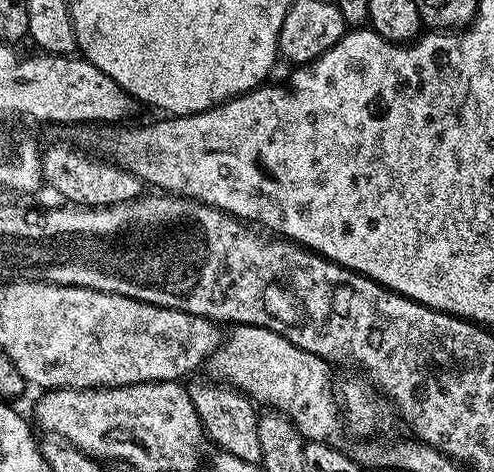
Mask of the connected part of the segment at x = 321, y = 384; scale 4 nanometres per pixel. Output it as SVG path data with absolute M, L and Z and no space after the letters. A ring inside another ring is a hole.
M237 325L230 330L231 334L224 336L219 346L211 352L205 362L210 376L216 382L230 386L239 392L246 394L251 401L266 407L268 410L284 413L297 427L297 431L307 441L326 441L335 439L341 429L341 405L337 400L337 393L331 390L332 366L322 357L307 353L301 347L289 343L277 331L269 331L265 327L256 325Z

